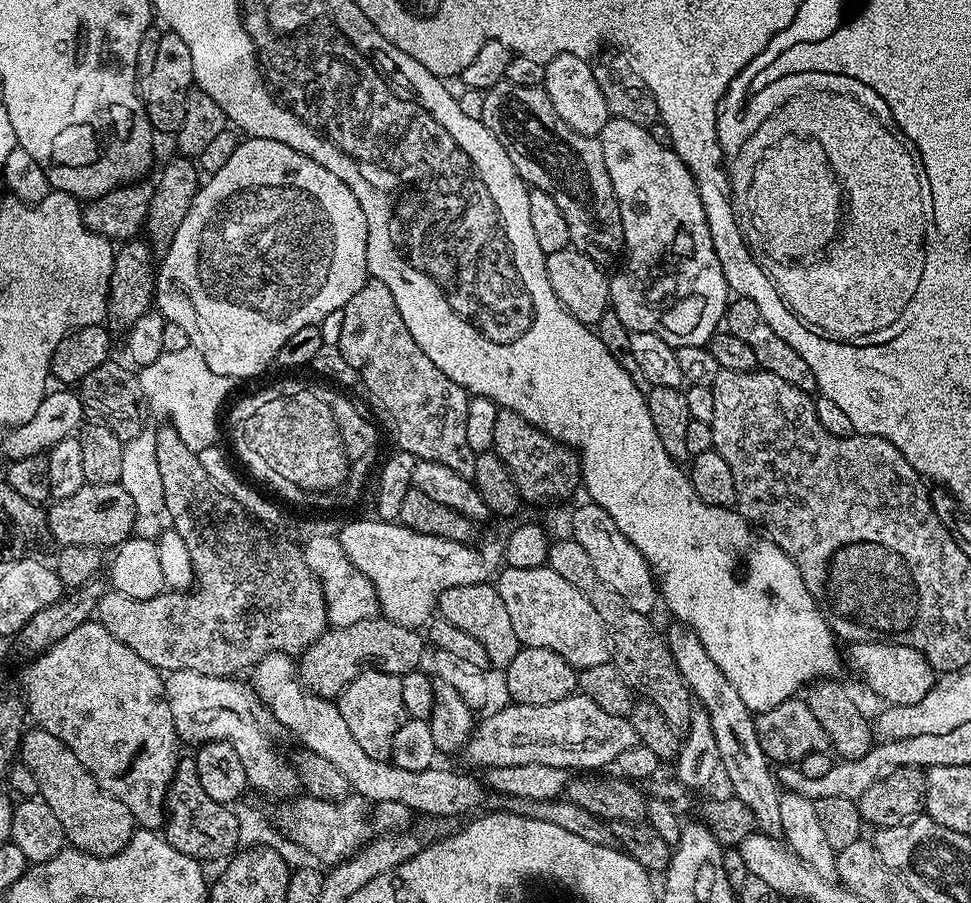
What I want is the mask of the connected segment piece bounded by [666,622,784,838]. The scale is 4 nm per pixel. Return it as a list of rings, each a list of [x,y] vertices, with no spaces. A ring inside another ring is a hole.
[[[672,622],[668,632],[666,628],[668,649],[676,660],[678,670],[685,684],[694,693],[699,707],[706,710],[710,718],[710,726],[714,726],[714,739],[718,742],[718,754],[723,775],[728,775],[731,795],[738,797],[746,806],[750,806],[750,814],[754,814],[756,827],[767,836],[783,837],[782,817],[778,811],[781,789],[774,775],[773,765],[768,755],[758,742],[756,716],[738,698],[738,690],[730,686],[726,674],[714,666],[714,658],[706,654],[706,646],[698,642],[698,634],[692,628],[685,628],[679,622]]]

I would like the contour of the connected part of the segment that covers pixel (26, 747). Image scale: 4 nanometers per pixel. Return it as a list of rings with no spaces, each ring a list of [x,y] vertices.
[[[37,727],[25,731],[24,739],[20,742],[18,756],[22,763],[33,772],[34,778],[38,781],[39,799],[44,800],[46,806],[50,806],[50,810],[54,810],[54,818],[58,818],[58,822],[62,822],[64,839],[71,847],[91,856],[113,856],[128,845],[134,831],[134,821],[130,810],[126,810],[126,806],[122,806],[122,802],[118,802],[118,798],[114,798],[109,792],[102,790],[98,786],[98,782],[86,770],[86,766],[82,766],[82,762],[78,762],[78,758],[74,758],[72,751],[61,740],[54,738],[54,734]]]

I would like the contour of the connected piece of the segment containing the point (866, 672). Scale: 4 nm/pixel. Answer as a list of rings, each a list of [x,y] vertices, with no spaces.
[[[865,640],[856,642],[851,645],[852,648],[846,652],[846,660],[852,663],[852,668],[868,683],[868,688],[876,696],[881,696],[888,706],[897,704],[917,704],[922,702],[922,698],[926,698],[926,694],[930,694],[930,690],[938,679],[938,674],[930,666],[930,662],[926,662],[926,658],[918,650],[914,650],[905,644],[889,644],[887,640]]]

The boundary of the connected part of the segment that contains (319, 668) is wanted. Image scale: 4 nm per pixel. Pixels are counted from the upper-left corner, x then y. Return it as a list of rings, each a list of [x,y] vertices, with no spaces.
[[[383,615],[354,622],[354,626],[329,627],[298,657],[298,679],[316,696],[339,697],[344,687],[365,670],[379,670],[402,677],[421,667],[426,640],[417,629],[398,626],[385,620]]]

